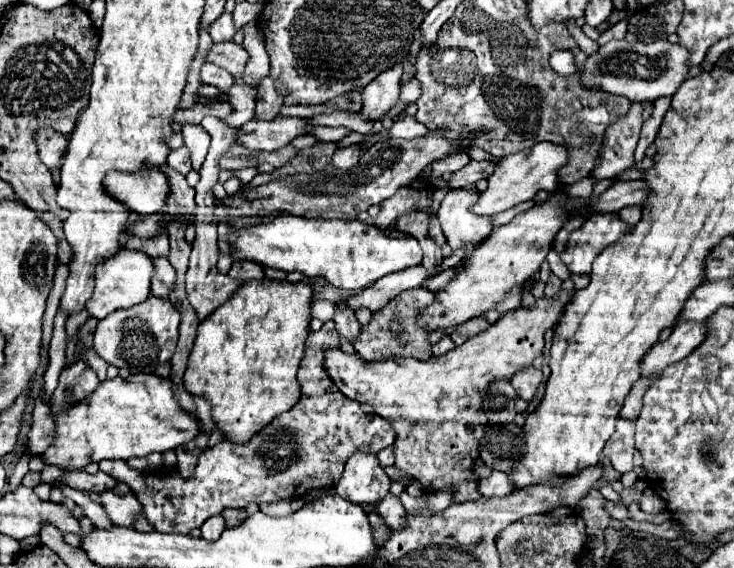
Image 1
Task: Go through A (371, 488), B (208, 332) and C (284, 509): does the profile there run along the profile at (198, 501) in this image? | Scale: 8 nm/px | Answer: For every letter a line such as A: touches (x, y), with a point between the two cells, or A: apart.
A: touches (346, 461)
B: touches (284, 411)
C: touches (279, 500)

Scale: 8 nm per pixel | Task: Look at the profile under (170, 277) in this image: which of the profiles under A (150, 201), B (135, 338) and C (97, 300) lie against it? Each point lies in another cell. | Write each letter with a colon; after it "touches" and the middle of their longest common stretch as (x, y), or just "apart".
A: apart
B: touches (160, 297)
C: touches (152, 276)

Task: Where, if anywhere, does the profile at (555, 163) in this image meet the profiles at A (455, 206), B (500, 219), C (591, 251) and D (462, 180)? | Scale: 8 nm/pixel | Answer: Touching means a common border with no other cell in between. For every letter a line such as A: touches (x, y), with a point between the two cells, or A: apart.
A: touches (474, 211)
B: touches (512, 207)
C: apart
D: touches (493, 172)

